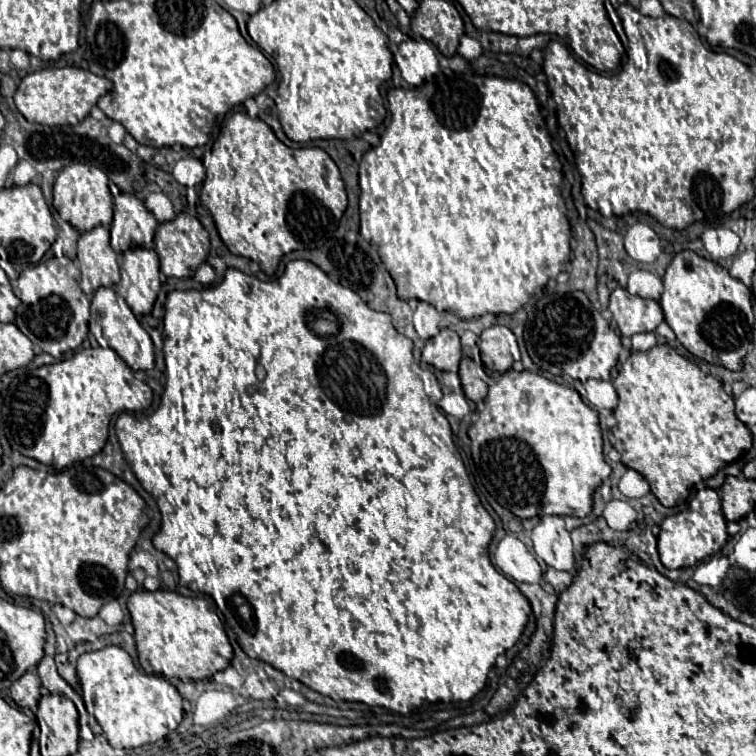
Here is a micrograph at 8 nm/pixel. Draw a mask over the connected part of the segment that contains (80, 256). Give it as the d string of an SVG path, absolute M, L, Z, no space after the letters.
M95 227L79 237L79 251L74 260L81 269L81 290L93 295L99 287L113 287L119 283L117 255L109 245L109 231Z

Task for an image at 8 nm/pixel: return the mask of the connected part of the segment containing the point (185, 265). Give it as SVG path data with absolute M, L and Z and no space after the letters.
M181 212L173 221L161 223L155 231L155 251L161 261L161 271L167 277L191 277L195 269L205 263L209 253L209 235L200 221L187 212Z

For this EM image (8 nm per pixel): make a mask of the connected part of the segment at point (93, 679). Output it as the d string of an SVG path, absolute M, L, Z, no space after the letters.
M105 647L81 655L77 661L81 695L88 713L95 715L107 741L113 747L131 749L163 739L175 731L183 719L183 699L179 691L159 675L147 675L137 669L121 647Z

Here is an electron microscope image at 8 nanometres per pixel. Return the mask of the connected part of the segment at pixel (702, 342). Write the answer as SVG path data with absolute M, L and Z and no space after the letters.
M681 251L673 257L665 271L663 285L665 291L659 305L679 343L695 357L737 371L737 367L741 367L741 359L753 345L753 309L749 289L739 279L733 279L725 267L703 259L693 251Z

